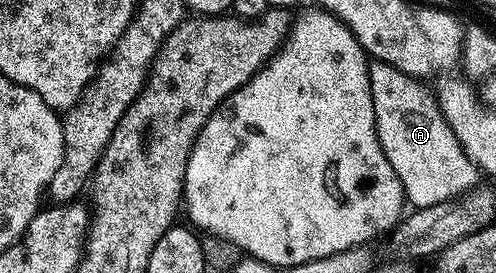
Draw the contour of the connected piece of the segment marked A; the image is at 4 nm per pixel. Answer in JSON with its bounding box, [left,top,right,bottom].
[369,60,479,208]

